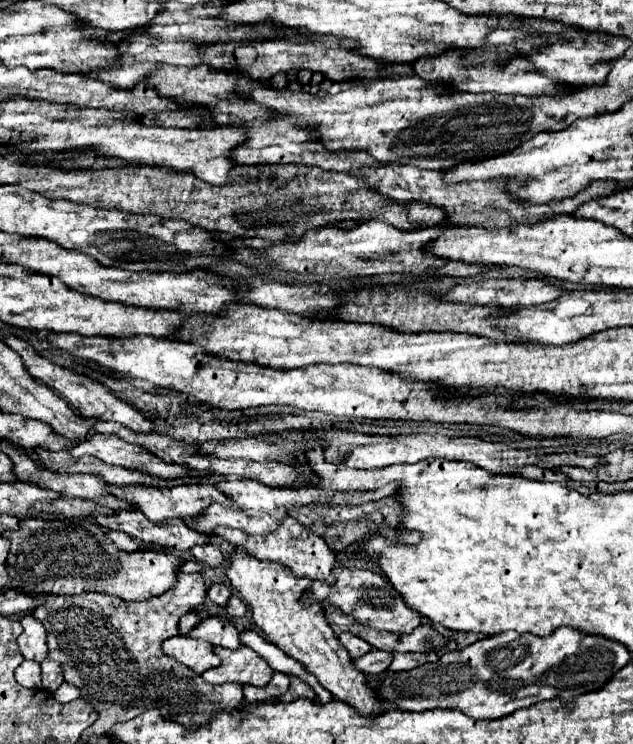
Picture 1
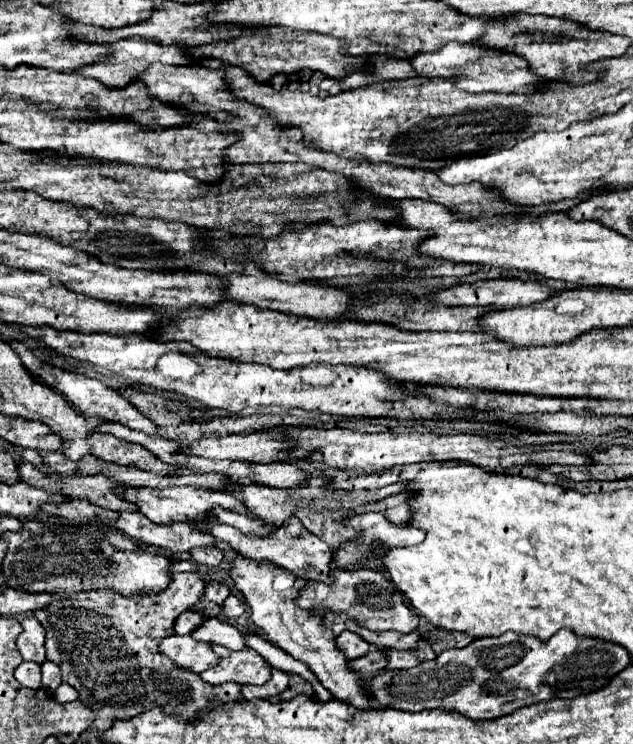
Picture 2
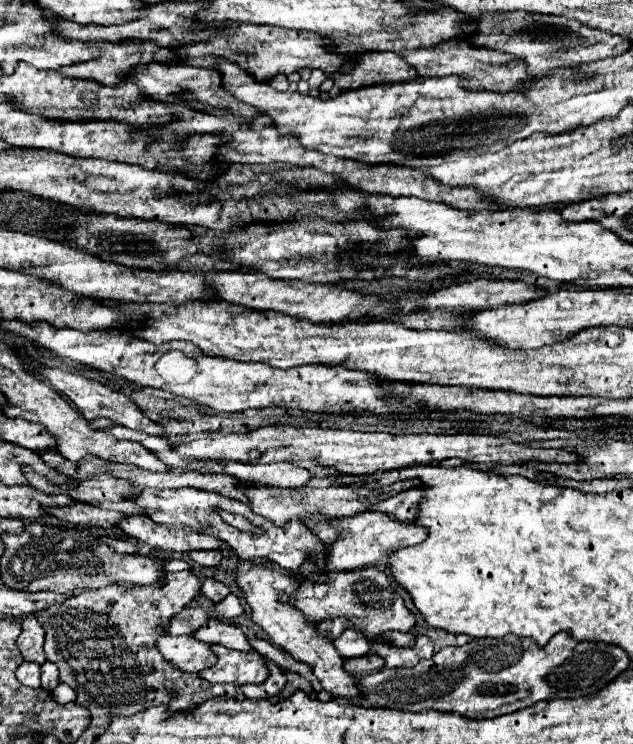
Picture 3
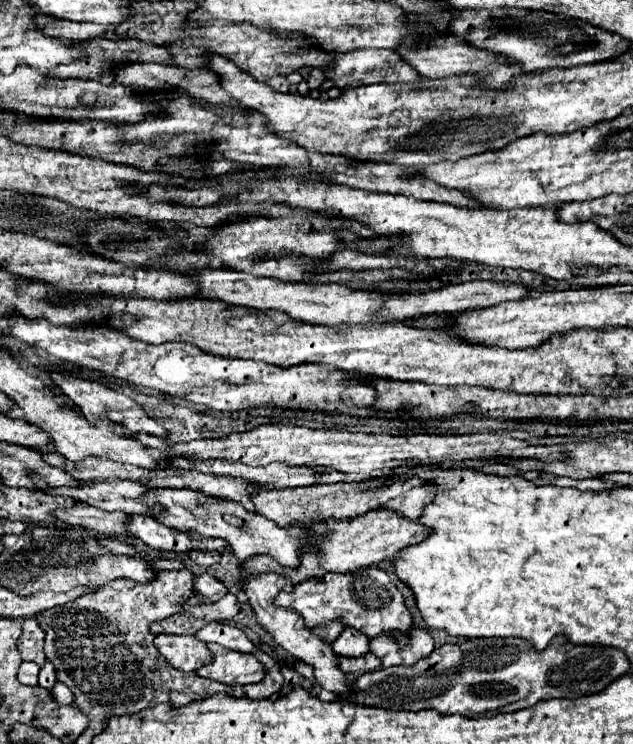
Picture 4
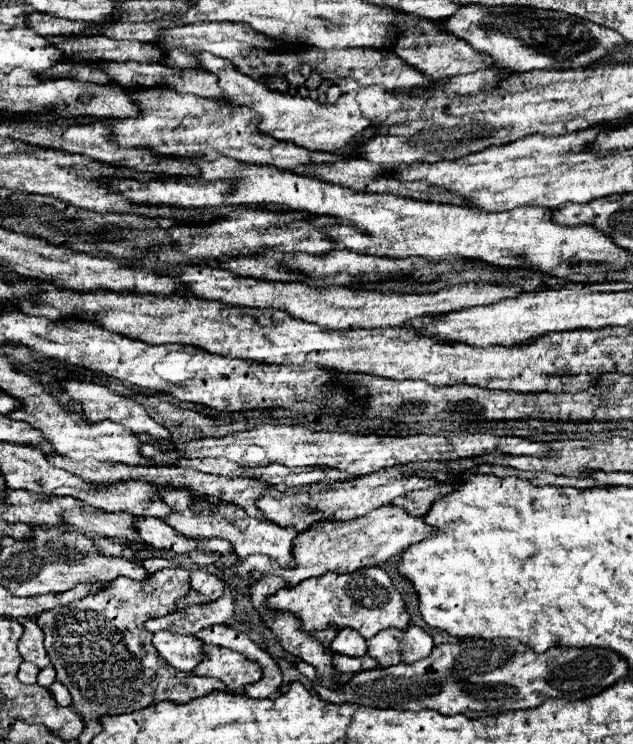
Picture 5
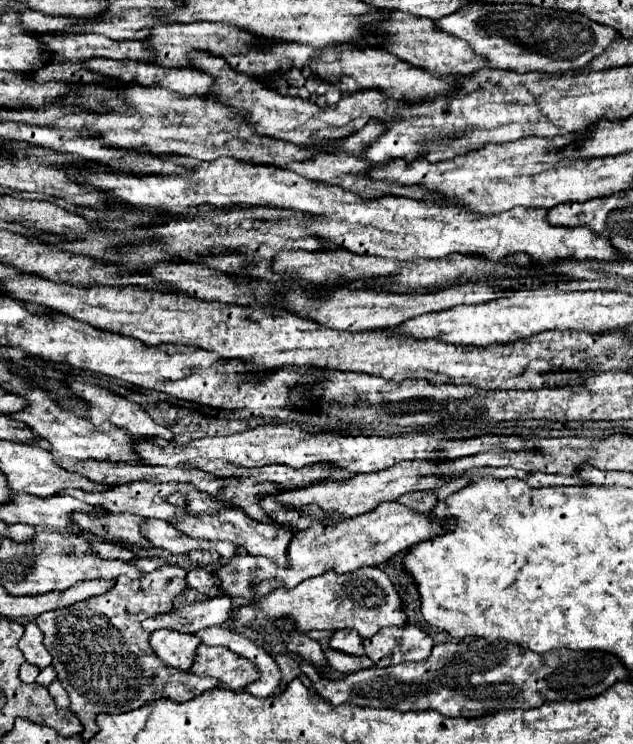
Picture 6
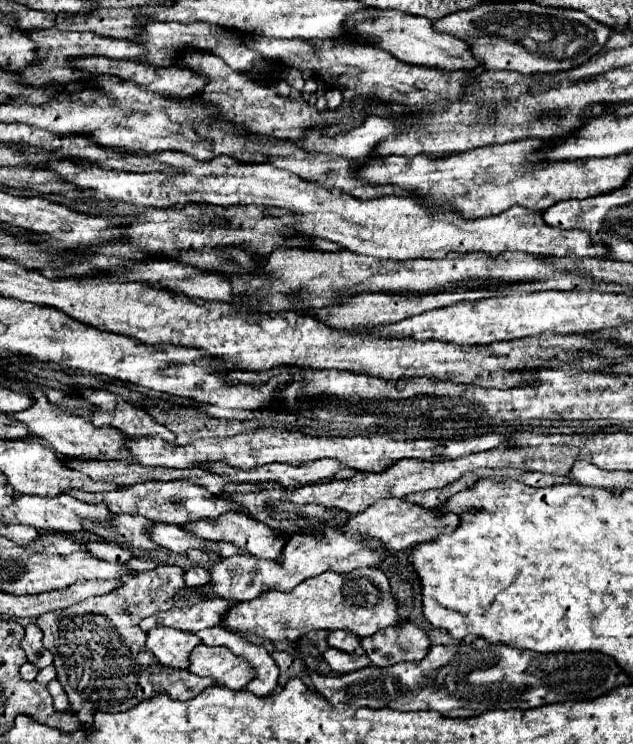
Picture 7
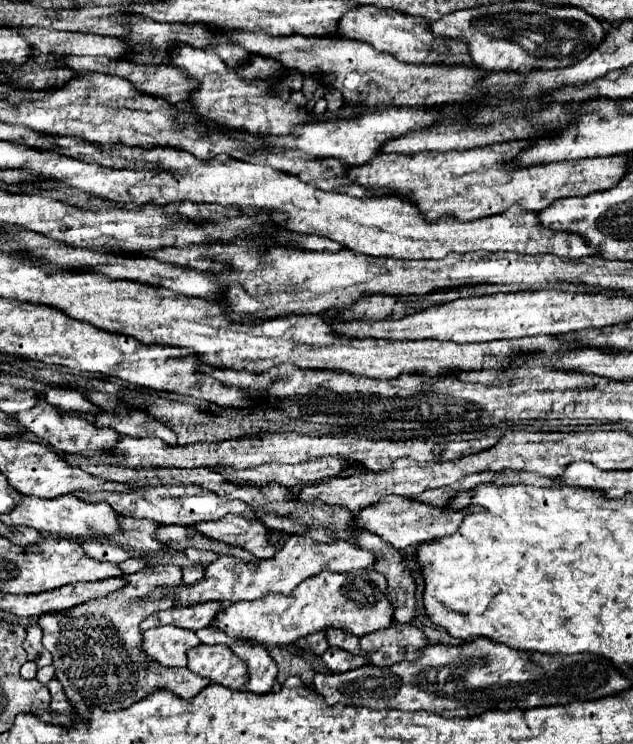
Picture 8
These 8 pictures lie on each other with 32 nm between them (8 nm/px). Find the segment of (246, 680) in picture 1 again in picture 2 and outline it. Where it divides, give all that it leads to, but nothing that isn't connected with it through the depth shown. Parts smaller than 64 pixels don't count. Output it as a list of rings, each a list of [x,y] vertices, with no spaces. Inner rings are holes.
[[[246,648],[231,651],[228,656],[220,658],[220,662],[214,668],[204,670],[200,678],[204,678],[208,684],[264,684],[270,678],[270,666],[258,652]]]

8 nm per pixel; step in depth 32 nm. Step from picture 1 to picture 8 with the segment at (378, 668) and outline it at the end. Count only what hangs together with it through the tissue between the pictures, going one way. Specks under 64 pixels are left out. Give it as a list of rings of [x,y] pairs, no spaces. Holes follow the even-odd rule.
[[[332,646],[320,658],[330,672],[344,672],[344,670],[352,670],[352,668],[366,664],[366,660],[362,656],[352,656],[350,652],[344,652],[344,650],[332,648]]]

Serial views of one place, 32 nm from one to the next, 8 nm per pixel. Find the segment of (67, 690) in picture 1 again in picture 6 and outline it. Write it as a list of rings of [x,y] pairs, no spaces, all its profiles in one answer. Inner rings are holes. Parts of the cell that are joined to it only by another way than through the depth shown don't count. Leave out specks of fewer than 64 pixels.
[[[54,680],[50,686],[48,686],[48,690],[50,690],[50,696],[54,698],[54,702],[56,702],[56,706],[58,708],[68,708],[68,694],[66,694],[66,690],[62,688],[62,684],[58,682],[58,680]]]

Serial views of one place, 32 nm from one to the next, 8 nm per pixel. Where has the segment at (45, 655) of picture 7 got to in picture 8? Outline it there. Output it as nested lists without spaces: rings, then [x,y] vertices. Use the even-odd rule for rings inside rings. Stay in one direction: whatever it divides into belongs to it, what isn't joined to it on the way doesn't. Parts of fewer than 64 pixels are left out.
[[[30,626],[28,630],[28,636],[26,636],[26,640],[24,640],[24,650],[26,650],[26,654],[28,654],[28,660],[32,660],[32,662],[36,662],[40,668],[42,666],[48,666],[50,662],[52,662],[52,656],[50,656],[50,652],[42,646],[42,632],[40,632],[40,626]]]

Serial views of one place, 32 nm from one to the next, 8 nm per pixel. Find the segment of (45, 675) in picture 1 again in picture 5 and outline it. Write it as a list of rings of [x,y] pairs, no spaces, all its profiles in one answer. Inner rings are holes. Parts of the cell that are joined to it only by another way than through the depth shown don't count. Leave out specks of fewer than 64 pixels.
[[[48,664],[44,670],[40,670],[40,674],[38,674],[38,684],[40,684],[40,686],[48,688],[54,680],[56,680],[56,670],[54,670],[52,664]]]

